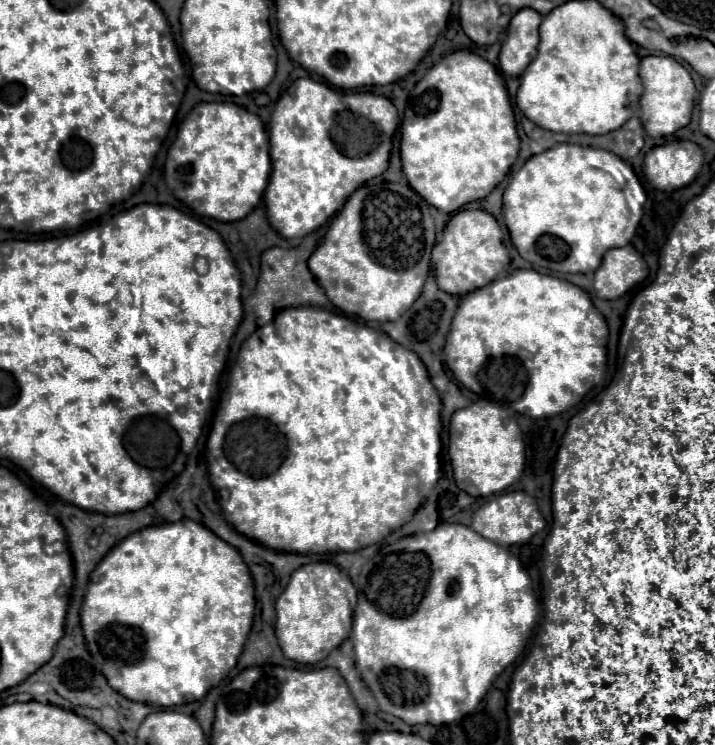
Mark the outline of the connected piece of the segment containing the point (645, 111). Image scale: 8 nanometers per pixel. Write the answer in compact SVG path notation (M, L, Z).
M648 55L640 61L640 77L644 83L644 95L640 99L640 119L650 137L666 137L686 127L691 121L696 87L690 73L674 57Z

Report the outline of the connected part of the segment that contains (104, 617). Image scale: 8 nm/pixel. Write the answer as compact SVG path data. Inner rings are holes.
M192 519L152 525L142 531L136 531L136 533L128 535L124 541L120 541L90 573L88 591L86 591L82 609L80 609L82 631L84 631L88 649L94 657L96 665L100 665L98 669L108 679L108 685L114 691L118 691L120 695L124 695L130 701L140 701L140 703L150 703L150 705L160 705L160 707L184 705L184 703L200 701L212 687L216 687L230 673L230 669L236 667L236 661L242 653L242 647L244 647L246 637L252 627L256 604L254 593L254 583L252 583L246 563L242 561L242 555L232 545L222 541L218 535L208 531L204 525L200 525Z

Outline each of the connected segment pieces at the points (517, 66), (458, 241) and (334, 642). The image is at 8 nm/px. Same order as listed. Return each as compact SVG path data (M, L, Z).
M522 9L512 17L508 25L508 37L498 57L502 73L510 77L520 77L524 69L532 63L540 41L538 37L540 21L542 21L542 15L532 9Z
M458 211L444 229L444 239L432 249L432 265L438 287L450 295L466 295L494 281L510 263L506 247L502 247L502 231L498 221L486 211Z
M308 563L294 571L288 587L276 601L276 637L284 655L296 663L312 665L342 645L352 629L354 587L344 569L334 563Z

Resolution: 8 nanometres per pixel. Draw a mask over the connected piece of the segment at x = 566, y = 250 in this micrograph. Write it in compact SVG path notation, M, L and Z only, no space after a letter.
M570 143L532 155L520 171L511 174L510 183L504 191L504 221L520 257L530 261L534 267L546 267L560 273L593 271L596 275L596 269L608 249L632 245L643 216L646 192L632 166L625 162L610 151Z

